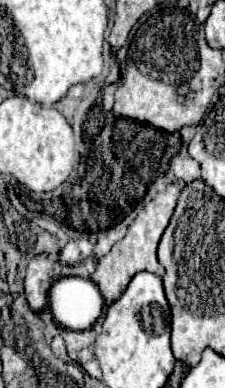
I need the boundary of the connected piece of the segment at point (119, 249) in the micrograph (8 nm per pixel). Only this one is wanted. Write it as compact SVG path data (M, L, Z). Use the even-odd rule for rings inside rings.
M177 183L167 185L163 193L159 193L155 199L151 199L143 207L143 211L137 215L137 219L129 227L127 235L121 241L117 241L105 257L99 259L97 271L91 275L91 281L99 287L101 295L107 299L107 303L117 301L121 297L121 293L127 289L133 275L139 273L139 271L149 271L149 273L153 273L157 277L165 275L165 269L157 261L157 245L159 245L159 239L161 239L163 231L169 225L169 219L173 217L175 205L179 201L179 193L181 193L181 187Z

